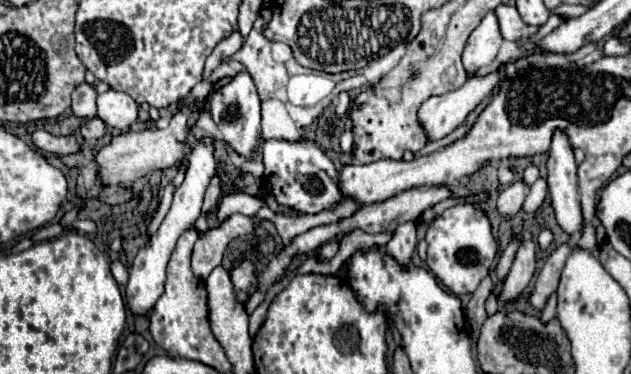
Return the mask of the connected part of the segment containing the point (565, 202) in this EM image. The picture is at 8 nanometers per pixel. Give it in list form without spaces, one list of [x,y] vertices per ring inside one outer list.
[[[554,130],[546,160],[546,182],[552,196],[556,220],[564,232],[578,236],[582,230],[582,210],[578,202],[578,174],[574,152],[564,130]]]

